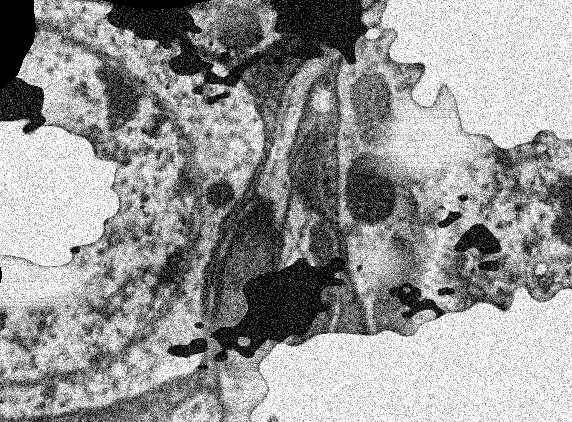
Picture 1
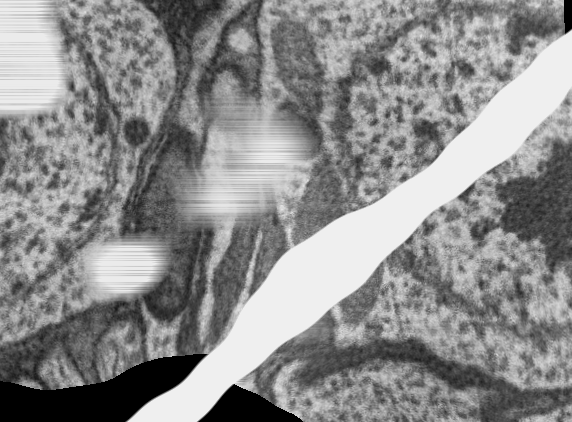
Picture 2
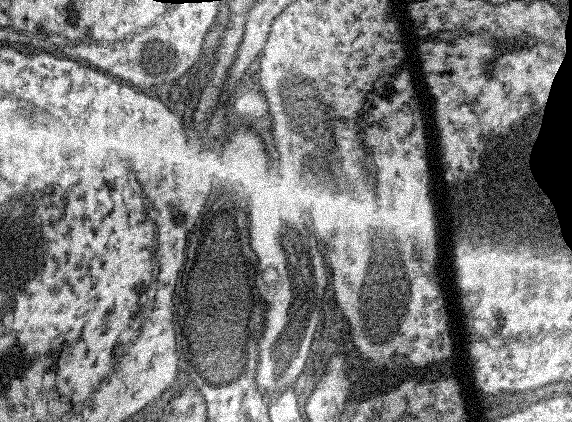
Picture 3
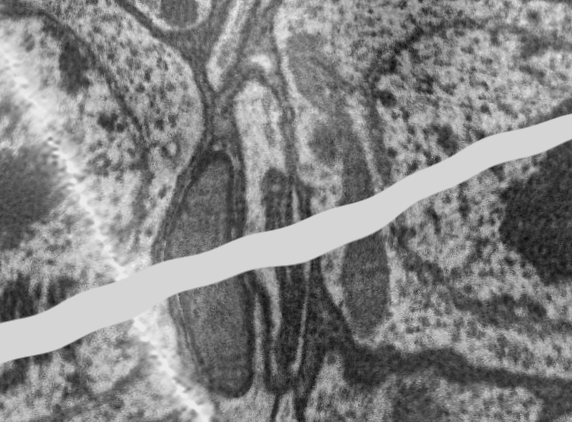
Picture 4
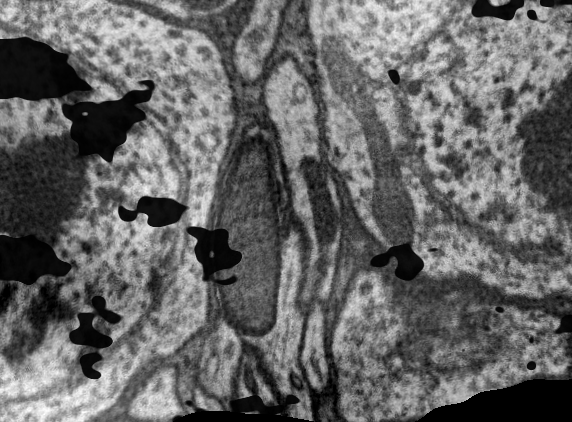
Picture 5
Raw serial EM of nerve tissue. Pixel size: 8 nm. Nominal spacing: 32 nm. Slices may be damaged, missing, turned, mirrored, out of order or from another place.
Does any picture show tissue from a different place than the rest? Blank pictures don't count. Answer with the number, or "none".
none

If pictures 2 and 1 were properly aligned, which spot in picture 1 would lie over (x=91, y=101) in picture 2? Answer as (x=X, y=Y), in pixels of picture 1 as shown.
(x=176, y=166)

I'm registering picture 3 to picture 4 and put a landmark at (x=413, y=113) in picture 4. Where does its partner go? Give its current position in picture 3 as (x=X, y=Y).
(x=410, y=137)

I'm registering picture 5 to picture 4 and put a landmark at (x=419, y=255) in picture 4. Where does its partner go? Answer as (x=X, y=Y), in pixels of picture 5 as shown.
(x=443, y=195)

